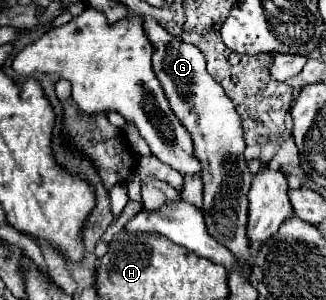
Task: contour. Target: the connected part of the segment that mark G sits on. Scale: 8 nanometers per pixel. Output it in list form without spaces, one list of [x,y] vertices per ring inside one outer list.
[[[152,17],[144,19],[146,37],[152,43],[152,69],[166,91],[170,107],[180,123],[190,131],[194,141],[194,151],[198,161],[202,163],[202,181],[204,181],[204,221],[226,249],[234,251],[242,265],[248,267],[250,273],[250,243],[246,243],[246,219],[248,219],[248,189],[250,189],[250,171],[242,157],[246,147],[242,137],[240,117],[234,107],[230,107],[228,95],[222,87],[210,77],[206,71],[204,55],[198,47],[170,35],[166,29],[158,25]]]

